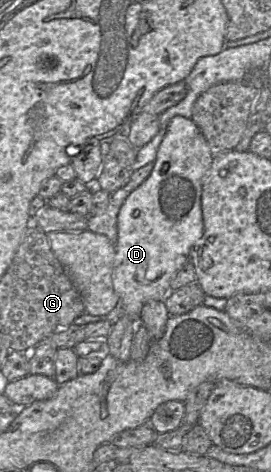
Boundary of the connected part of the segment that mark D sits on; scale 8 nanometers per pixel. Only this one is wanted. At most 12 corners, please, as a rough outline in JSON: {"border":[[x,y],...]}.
{"border":[[173,117],[117,216],[113,285],[139,320],[204,234],[212,161]]}

